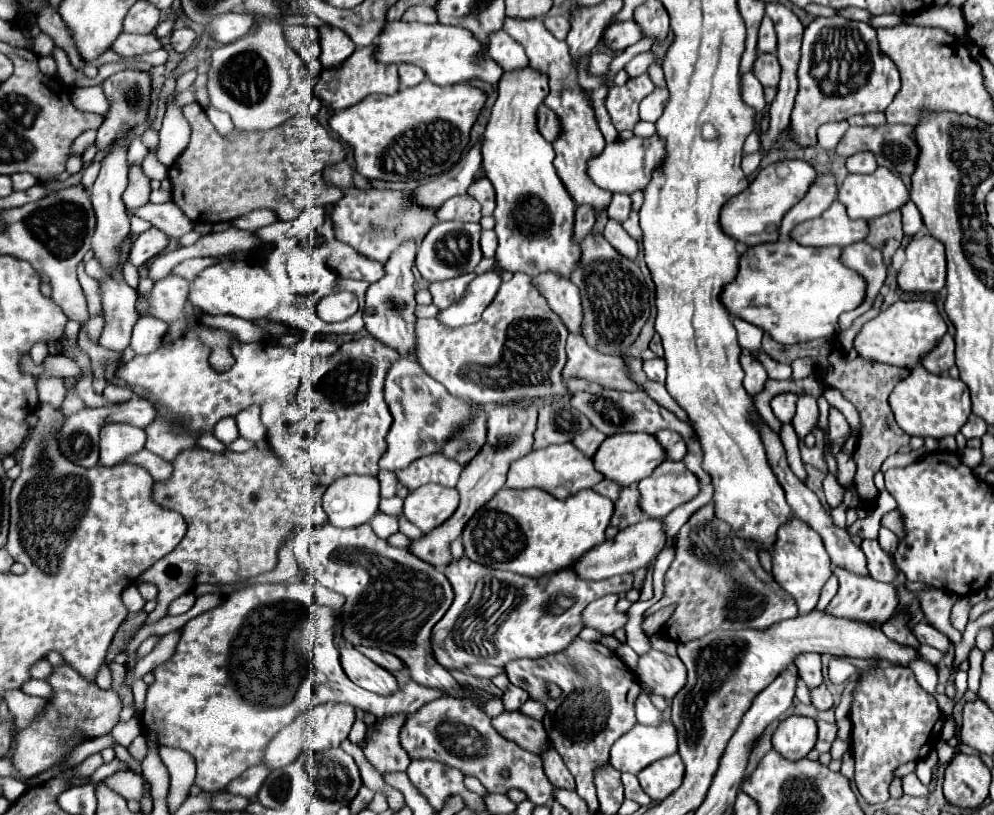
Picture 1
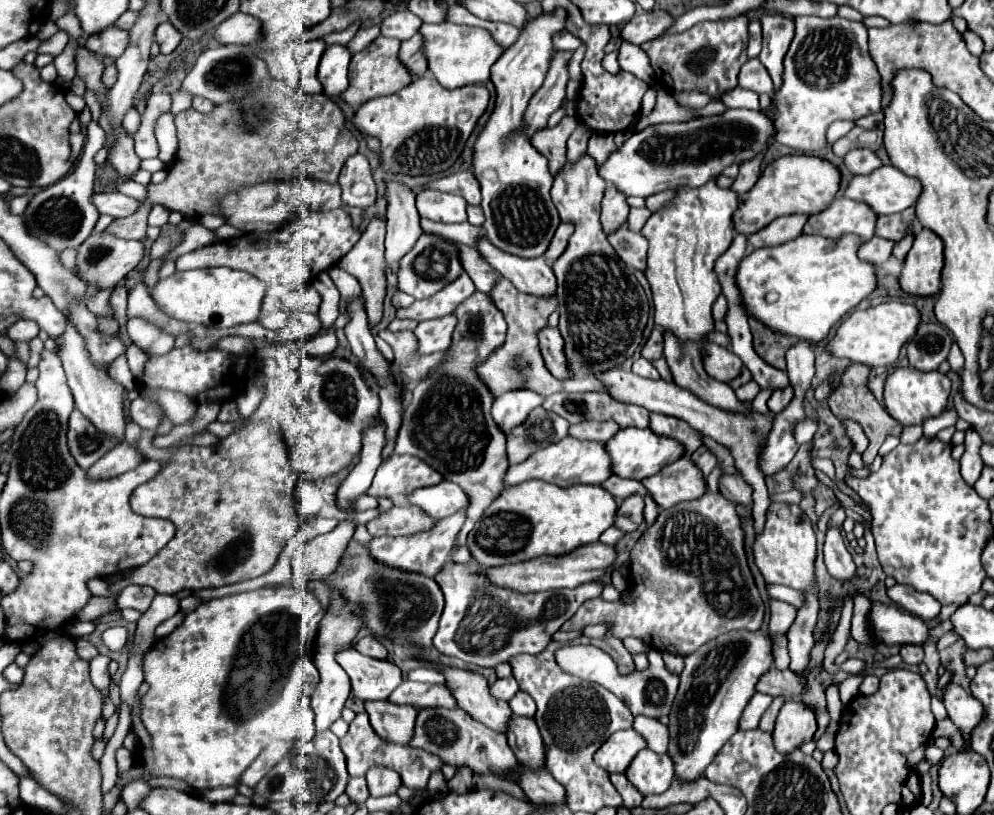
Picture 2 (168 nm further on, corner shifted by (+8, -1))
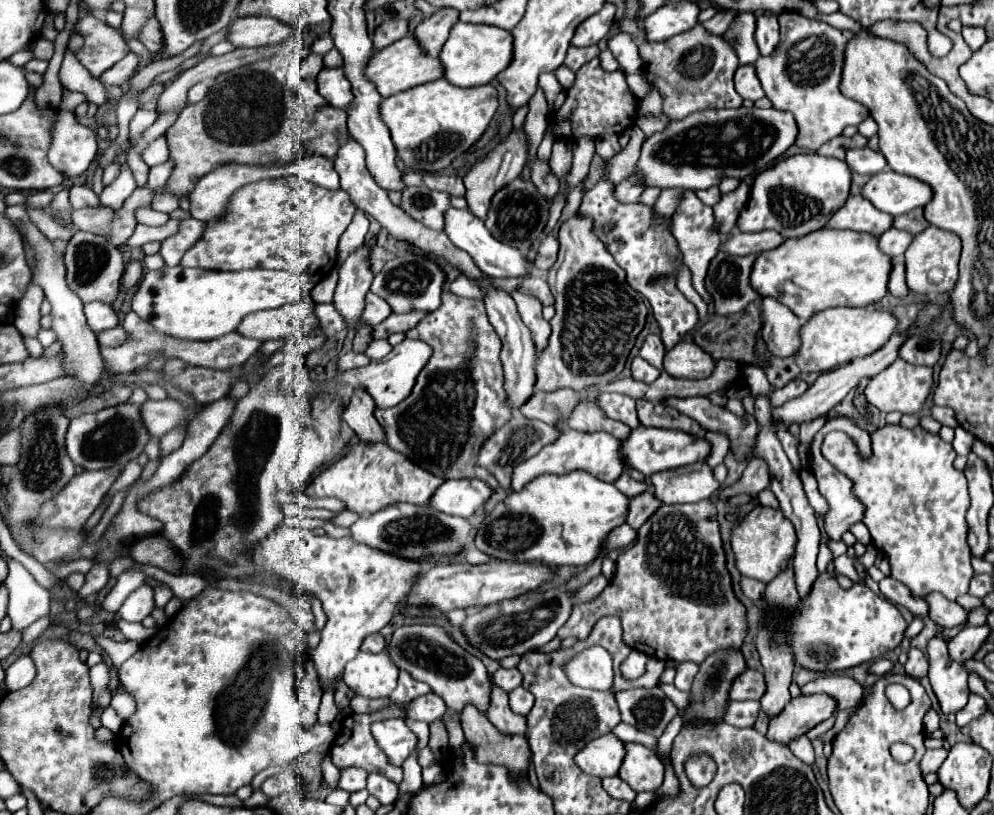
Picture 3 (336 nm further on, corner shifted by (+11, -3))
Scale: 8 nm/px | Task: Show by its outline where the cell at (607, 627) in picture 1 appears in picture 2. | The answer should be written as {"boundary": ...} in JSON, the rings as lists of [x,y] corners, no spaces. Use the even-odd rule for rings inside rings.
{"boundary":[[[706,492],[696,500],[680,502],[668,510],[662,510],[656,522],[634,546],[632,560],[630,590],[634,592],[636,600],[632,604],[606,602],[602,598],[588,600],[568,622],[564,622],[562,630],[582,630],[590,624],[604,624],[608,626],[608,632],[616,634],[616,638],[634,636],[658,652],[686,656],[724,632],[758,630],[764,622],[766,606],[746,562],[742,520],[736,506],[718,492]]]}

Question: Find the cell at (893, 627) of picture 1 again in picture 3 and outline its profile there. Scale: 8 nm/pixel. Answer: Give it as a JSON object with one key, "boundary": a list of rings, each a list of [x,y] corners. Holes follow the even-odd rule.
{"boundary":[[[917,648],[909,650],[909,660],[905,662],[905,672],[917,680],[927,676],[927,658],[921,650],[917,650]]]}

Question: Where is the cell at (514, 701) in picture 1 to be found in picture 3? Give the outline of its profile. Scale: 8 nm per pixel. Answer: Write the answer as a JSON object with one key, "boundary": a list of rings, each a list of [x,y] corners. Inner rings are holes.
{"boundary":[[[499,668],[495,674],[493,674],[493,682],[503,688],[505,692],[511,692],[513,688],[521,686],[521,672],[517,668]]]}

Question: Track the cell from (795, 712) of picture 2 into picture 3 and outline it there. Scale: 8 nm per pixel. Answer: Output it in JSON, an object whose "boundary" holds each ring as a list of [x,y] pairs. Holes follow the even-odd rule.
{"boundary":[[[827,694],[793,698],[785,710],[769,722],[767,738],[787,744],[789,740],[807,734],[819,722],[831,718],[837,710],[837,702]]]}

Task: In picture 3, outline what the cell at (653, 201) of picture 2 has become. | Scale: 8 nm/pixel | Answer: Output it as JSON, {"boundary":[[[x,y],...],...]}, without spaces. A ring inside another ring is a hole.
{"boundary":[[[687,190],[683,200],[681,200],[681,206],[677,208],[675,212],[675,238],[679,242],[679,248],[683,252],[683,262],[685,266],[691,270],[693,274],[693,286],[695,290],[703,296],[705,302],[712,302],[712,297],[705,290],[705,276],[707,276],[707,268],[709,268],[709,262],[713,260],[713,256],[719,252],[719,244],[721,244],[721,238],[719,238],[719,232],[715,230],[715,218],[713,218],[713,208],[711,206],[705,206],[697,196],[695,192]]]}

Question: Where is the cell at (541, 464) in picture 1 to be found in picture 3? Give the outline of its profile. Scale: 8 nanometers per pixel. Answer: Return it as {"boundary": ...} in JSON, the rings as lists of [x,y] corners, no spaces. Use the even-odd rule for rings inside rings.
{"boundary":[[[565,430],[553,444],[543,446],[541,452],[537,452],[527,462],[519,464],[513,472],[513,490],[521,490],[527,482],[541,474],[567,474],[573,470],[587,470],[589,474],[597,476],[603,482],[615,482],[625,466],[621,460],[621,440],[613,438],[607,432],[577,432],[577,430]]]}

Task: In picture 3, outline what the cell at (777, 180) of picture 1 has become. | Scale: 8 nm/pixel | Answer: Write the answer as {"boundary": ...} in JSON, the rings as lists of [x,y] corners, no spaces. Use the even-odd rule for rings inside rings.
{"boundary":[[[795,154],[785,160],[779,160],[775,166],[763,170],[755,176],[749,200],[745,208],[741,210],[741,216],[737,220],[737,228],[741,232],[763,232],[763,230],[775,230],[785,240],[789,238],[801,238],[813,230],[821,230],[827,220],[845,204],[851,190],[851,168],[837,158],[823,158],[817,154]]]}

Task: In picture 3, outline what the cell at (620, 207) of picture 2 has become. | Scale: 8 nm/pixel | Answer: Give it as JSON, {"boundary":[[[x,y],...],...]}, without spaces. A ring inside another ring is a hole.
{"boundary":[[[633,174],[631,178],[627,178],[627,180],[623,180],[621,184],[615,186],[615,196],[621,202],[637,202],[643,190],[645,190],[643,180],[637,174]]]}

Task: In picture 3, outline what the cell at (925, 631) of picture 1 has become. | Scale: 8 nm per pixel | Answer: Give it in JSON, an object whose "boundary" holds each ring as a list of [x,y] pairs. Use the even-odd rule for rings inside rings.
{"boundary":[[[829,572],[817,576],[809,596],[799,600],[793,612],[763,600],[757,600],[755,604],[761,608],[759,624],[775,626],[783,632],[783,642],[791,648],[795,666],[815,672],[847,670],[883,658],[901,644],[907,628],[901,612],[885,598],[873,594],[865,582],[857,582],[849,590],[843,590]]]}

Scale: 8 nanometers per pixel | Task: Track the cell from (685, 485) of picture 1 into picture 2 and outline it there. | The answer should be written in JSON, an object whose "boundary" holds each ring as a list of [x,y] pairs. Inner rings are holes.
{"boundary":[[[686,456],[664,466],[658,474],[644,478],[642,486],[660,508],[672,508],[684,500],[700,498],[706,492],[704,476]]]}

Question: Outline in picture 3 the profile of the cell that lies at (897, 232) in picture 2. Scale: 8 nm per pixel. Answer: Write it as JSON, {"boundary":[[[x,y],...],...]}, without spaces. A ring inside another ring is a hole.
{"boundary":[[[915,208],[915,210],[911,210],[911,212],[903,214],[903,216],[897,216],[897,218],[893,220],[893,226],[895,226],[895,228],[901,228],[901,230],[907,230],[907,232],[911,232],[911,234],[919,234],[919,232],[923,232],[925,228],[929,228],[931,224],[925,220],[923,208]]]}

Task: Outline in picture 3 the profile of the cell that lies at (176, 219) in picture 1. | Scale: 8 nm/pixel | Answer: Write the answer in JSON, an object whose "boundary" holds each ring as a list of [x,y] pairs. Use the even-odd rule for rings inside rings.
{"boundary":[[[71,186],[71,206],[77,210],[77,208],[85,208],[85,206],[97,206],[99,204],[99,198],[97,194],[89,188],[89,186]]]}

